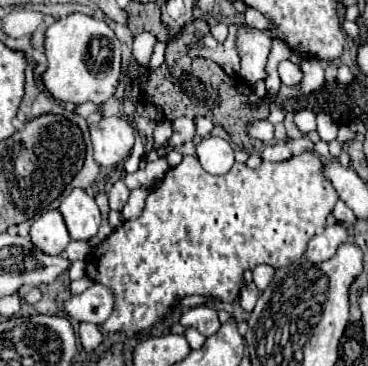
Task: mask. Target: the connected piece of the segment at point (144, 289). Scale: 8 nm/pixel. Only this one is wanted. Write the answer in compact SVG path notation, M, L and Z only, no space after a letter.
M301 152L301 154L295 154L291 156L289 160L283 160L283 162L263 162L257 170L251 170L247 168L245 164L235 164L227 174L223 176L213 176L209 172L205 172L199 164L199 160L195 156L183 156L181 164L171 168L165 178L161 180L161 184L157 188L153 188L145 200L145 208L141 212L141 216L133 218L133 220L125 220L119 228L115 228L111 232L111 236L107 236L99 246L95 246L87 260L85 260L85 274L97 282L97 284L103 284L107 288L111 288L113 296L115 296L115 306L113 306L113 312L111 316L101 324L101 330L103 332L125 332L125 336L135 336L139 332L147 332L151 330L153 326L157 326L175 306L181 298L191 295L202 295L213 298L221 298L223 302L233 302L237 296L239 296L239 288L241 288L241 276L245 270L249 268L255 268L259 264L269 264L273 268L281 268L281 266L289 266L291 262L295 262L297 258L303 256L303 252L307 250L307 242L311 236L323 232L325 228L325 220L327 216L331 214L335 202L339 200L335 188L323 178L321 174L321 158L315 154L315 152Z

